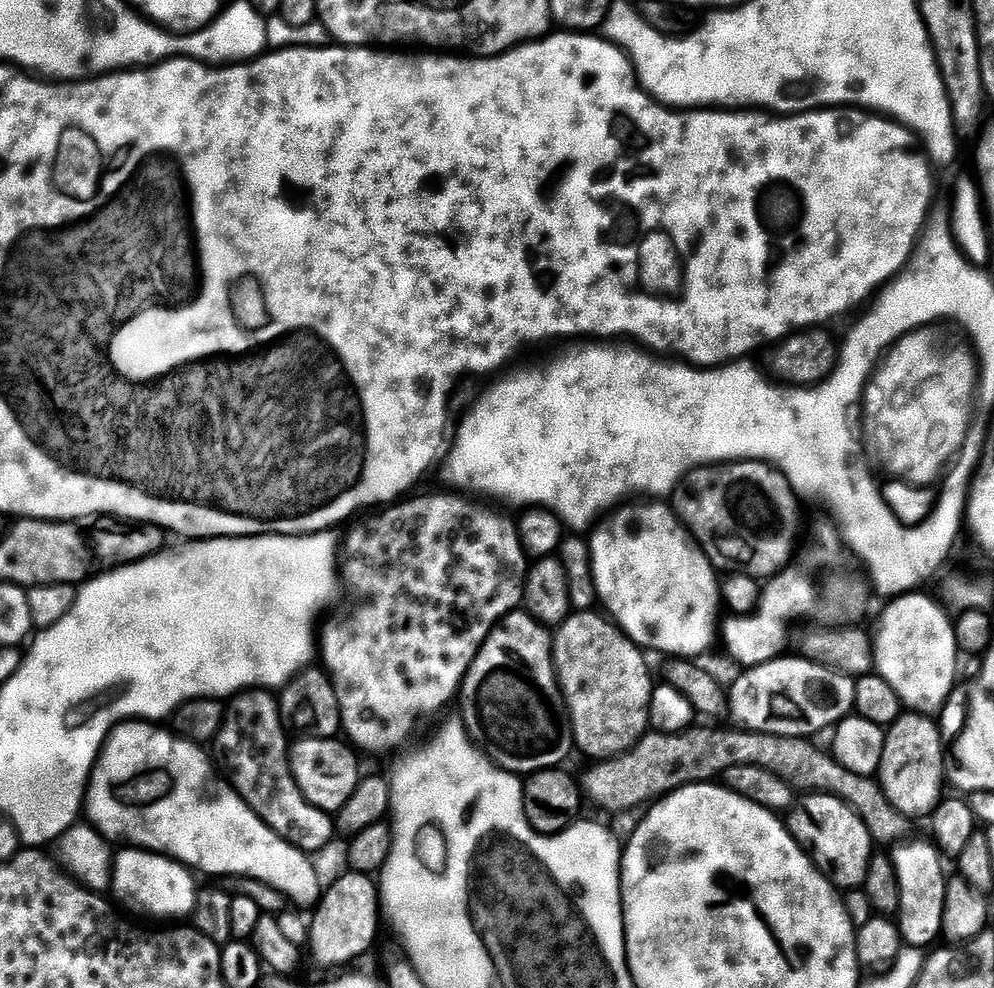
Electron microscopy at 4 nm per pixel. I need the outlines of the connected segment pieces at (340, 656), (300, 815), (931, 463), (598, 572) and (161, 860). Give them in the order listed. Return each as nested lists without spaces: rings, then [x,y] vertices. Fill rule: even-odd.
[[[448,495],[452,496],[420,496],[414,500],[408,500],[412,498],[401,499],[399,502],[393,505],[385,507],[383,510],[377,511],[375,513],[375,515],[377,514],[377,516],[374,517],[373,520],[365,526],[365,528],[354,529],[353,532],[349,534],[348,541],[346,541],[345,544],[343,541],[342,556],[343,559],[344,556],[347,559],[345,566],[344,563],[342,566],[343,577],[346,580],[348,578],[349,582],[352,583],[353,590],[356,591],[357,594],[360,595],[361,598],[364,599],[368,604],[362,605],[361,608],[354,609],[353,612],[345,618],[345,620],[340,620],[337,622],[337,624],[330,624],[325,628],[325,630],[323,627],[320,644],[322,647],[322,656],[324,652],[324,662],[326,664],[324,666],[330,673],[332,678],[332,685],[334,686],[334,690],[338,694],[338,706],[340,707],[340,722],[342,725],[343,735],[347,737],[347,739],[351,741],[351,743],[355,745],[357,749],[365,748],[365,750],[368,752],[390,752],[398,744],[402,743],[404,739],[407,738],[408,732],[411,730],[412,726],[415,724],[416,719],[418,719],[419,716],[426,716],[430,712],[434,712],[444,707],[450,700],[455,701],[463,685],[464,675],[466,675],[466,673],[468,673],[468,671],[470,670],[470,666],[474,662],[474,658],[479,654],[481,646],[486,642],[486,638],[489,634],[491,634],[492,629],[495,628],[496,625],[499,624],[505,616],[509,616],[511,612],[517,611],[517,609],[519,609],[524,603],[524,586],[528,583],[528,570],[530,567],[530,560],[524,551],[522,542],[520,541],[520,530],[517,521],[515,519],[511,520],[511,518],[508,516],[503,516],[503,514],[500,512],[490,512],[488,509],[482,508],[480,505],[478,505],[481,503],[473,502],[471,499],[465,498],[463,495]]]
[[[245,690],[231,697],[214,748],[220,751],[220,760],[228,771],[226,776],[232,787],[264,819],[264,823],[300,851],[315,854],[334,837],[334,820],[302,794],[292,773],[287,735],[279,699],[268,690]]]
[[[931,327],[919,328],[906,334],[883,357],[878,371],[873,375],[863,405],[863,437],[871,455],[896,480],[904,480],[912,486],[916,480],[934,480],[937,469],[953,463],[960,455],[968,432],[972,429],[974,401],[978,396],[978,360],[972,357],[973,349],[947,336],[944,332],[932,332]]]
[[[667,503],[637,504],[640,504],[637,508],[624,506],[613,511],[608,518],[612,520],[605,519],[591,533],[592,569],[599,603],[608,607],[607,615],[641,649],[653,648],[656,652],[665,652],[668,658],[700,658],[718,640],[718,625],[722,620],[722,584],[719,579],[716,581],[717,569],[713,568],[708,555],[701,550],[675,511],[664,505]]]
[[[128,846],[115,853],[110,888],[116,891],[122,903],[129,904],[136,912],[145,912],[148,916],[191,917],[195,913],[198,899],[195,878],[185,865],[170,856]]]

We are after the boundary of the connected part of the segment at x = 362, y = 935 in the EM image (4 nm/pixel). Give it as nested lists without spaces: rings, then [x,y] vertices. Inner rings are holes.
[[[351,870],[345,871],[345,876],[340,876],[332,885],[323,889],[320,903],[316,905],[314,911],[311,913],[312,916],[312,956],[320,964],[325,964],[328,968],[336,968],[339,964],[348,964],[351,960],[356,960],[359,956],[364,956],[372,948],[372,943],[376,940],[376,931],[380,928],[380,920],[382,924],[382,905],[380,903],[380,890],[377,881],[373,879],[367,872],[354,872]]]

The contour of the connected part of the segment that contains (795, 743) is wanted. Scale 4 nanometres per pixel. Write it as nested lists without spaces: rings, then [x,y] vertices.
[[[692,726],[687,731],[670,734],[649,731],[626,754],[592,766],[596,768],[590,769],[584,780],[582,776],[583,791],[587,799],[589,796],[598,807],[608,812],[624,812],[639,804],[651,805],[687,784],[715,781],[723,777],[730,766],[762,766],[762,770],[778,774],[778,778],[782,778],[782,782],[794,790],[800,791],[801,788],[804,794],[837,796],[849,804],[862,818],[866,830],[870,830],[877,845],[899,846],[912,836],[913,821],[892,805],[884,789],[873,777],[846,770],[846,766],[839,764],[835,756],[825,749],[824,753],[822,749],[815,748],[811,739],[728,728]]]

